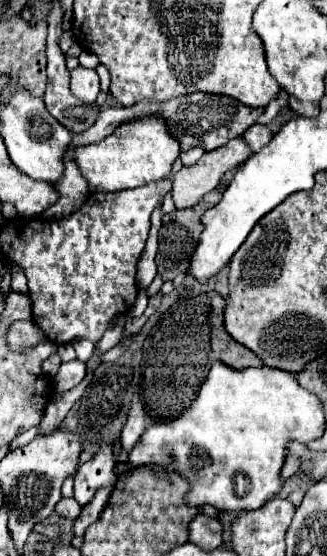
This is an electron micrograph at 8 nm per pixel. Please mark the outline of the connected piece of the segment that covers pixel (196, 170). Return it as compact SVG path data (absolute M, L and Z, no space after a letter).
M237 136L233 140L229 140L229 144L215 148L211 152L205 152L201 156L201 160L189 168L181 168L175 176L173 176L173 200L175 200L175 208L183 210L183 208L191 208L195 206L207 192L215 190L223 178L225 172L237 168L239 164L243 164L249 156L253 154L253 150L249 148L249 144L245 144L243 136Z

